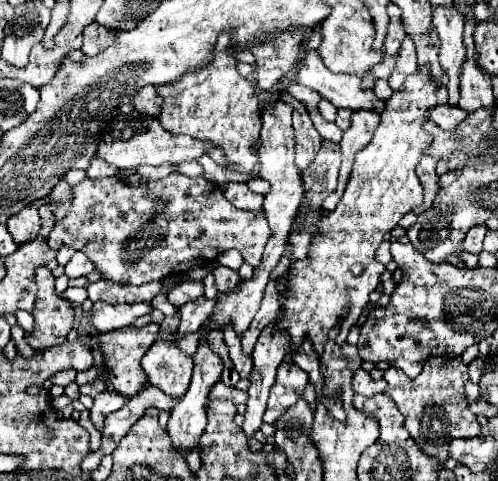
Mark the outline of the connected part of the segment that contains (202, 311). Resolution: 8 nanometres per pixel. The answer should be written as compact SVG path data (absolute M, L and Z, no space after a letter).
M200 297L198 301L192 301L190 305L180 309L180 327L178 333L180 335L188 335L194 333L202 327L202 323L208 319L210 309L214 307L214 301L208 301L204 297Z

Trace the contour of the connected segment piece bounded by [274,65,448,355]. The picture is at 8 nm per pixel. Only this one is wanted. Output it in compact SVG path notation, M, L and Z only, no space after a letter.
M428 65L408 77L404 89L394 91L386 101L372 141L356 155L344 195L326 221L322 221L322 233L318 233L318 241L314 241L314 249L310 249L310 259L296 261L290 269L290 299L286 301L286 315L274 333L286 333L292 349L298 349L308 337L316 353L322 355L328 333L336 327L344 307L350 311L336 335L336 343L346 341L350 327L358 321L362 307L368 303L368 295L378 289L386 267L376 261L376 249L384 235L424 201L416 165L432 145L432 135L424 131L428 113L442 103L448 103L446 79L436 81Z

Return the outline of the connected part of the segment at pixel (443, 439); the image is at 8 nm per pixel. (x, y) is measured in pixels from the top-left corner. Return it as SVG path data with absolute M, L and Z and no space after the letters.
M434 355L424 361L424 369L418 377L408 377L396 367L390 367L384 371L384 379L388 381L388 387L384 389L384 395L388 395L404 415L404 427L410 431L416 445L432 457L438 457L442 463L448 459L450 441L456 437L476 437L480 435L480 425L476 421L476 415L470 411L466 395L464 395L464 383L468 381L468 367L464 365L462 357L444 357Z

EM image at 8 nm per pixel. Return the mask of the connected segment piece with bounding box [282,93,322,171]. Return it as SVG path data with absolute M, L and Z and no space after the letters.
M282 93L282 97L286 97L286 101L290 101L290 105L294 105L294 139L296 139L296 165L300 171L304 171L312 159L316 157L322 137L320 133L314 129L314 123L306 111L306 107L292 99L288 93Z

